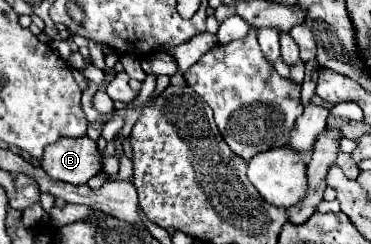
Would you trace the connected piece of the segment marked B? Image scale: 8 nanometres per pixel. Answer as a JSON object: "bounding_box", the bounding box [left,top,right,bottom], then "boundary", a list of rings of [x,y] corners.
{"bounding_box":[40,136,104,184],"boundary":[[[88,136],[60,138],[58,142],[44,148],[40,166],[44,172],[60,182],[86,184],[92,176],[102,172],[104,156]]]}

